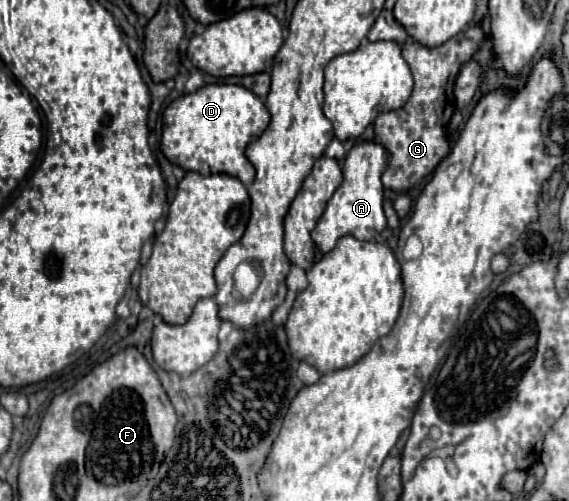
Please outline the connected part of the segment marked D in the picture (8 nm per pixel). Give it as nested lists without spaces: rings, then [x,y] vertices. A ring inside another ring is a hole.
[[[207,84],[193,94],[179,96],[163,112],[161,152],[183,170],[201,174],[229,174],[245,186],[255,180],[255,168],[245,156],[251,140],[257,140],[269,126],[269,110],[263,100],[241,85]]]

